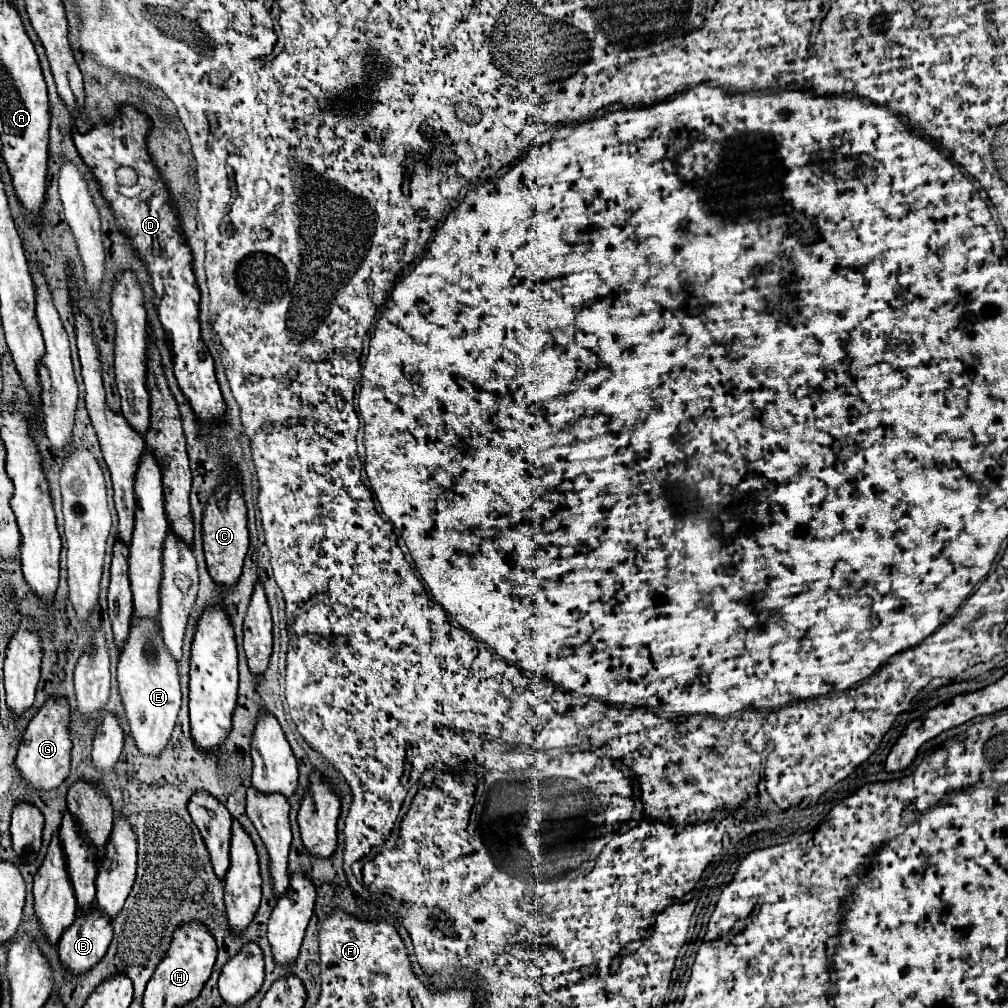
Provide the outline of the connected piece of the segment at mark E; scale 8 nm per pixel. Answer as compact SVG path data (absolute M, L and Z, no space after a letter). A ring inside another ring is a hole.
M132 620L132 628L118 662L118 692L136 748L144 756L160 756L176 726L182 694L176 662L172 662L168 650L164 650L164 642L160 642L160 630L152 626L152 622ZM148 646L152 646L152 654L148 654Z

